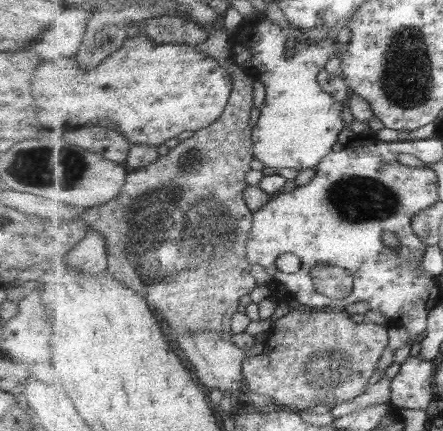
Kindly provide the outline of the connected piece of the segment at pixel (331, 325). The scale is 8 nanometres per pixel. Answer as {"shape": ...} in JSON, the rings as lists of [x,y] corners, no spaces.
{"shape":[[[295,302],[288,304],[291,310],[271,326],[262,353],[245,358],[241,364],[247,392],[269,396],[278,408],[300,412],[317,404],[334,406],[352,401],[369,390],[367,382],[391,342],[390,328],[353,322],[340,308],[317,312]]]}

